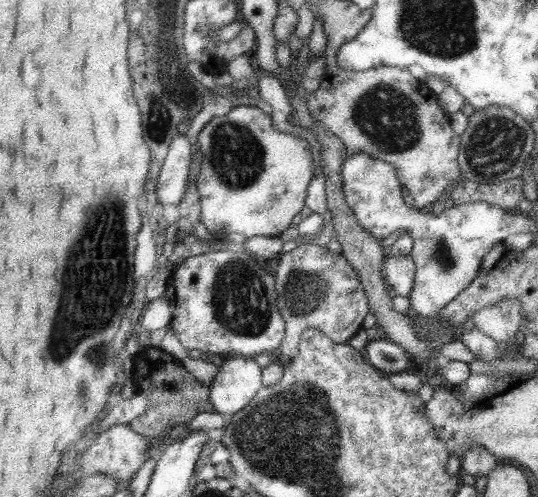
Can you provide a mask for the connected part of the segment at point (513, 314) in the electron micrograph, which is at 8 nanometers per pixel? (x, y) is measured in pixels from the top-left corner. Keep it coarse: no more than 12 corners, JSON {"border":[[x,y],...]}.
{"border":[[514,298],[479,308],[473,326],[498,345],[521,323]]}

